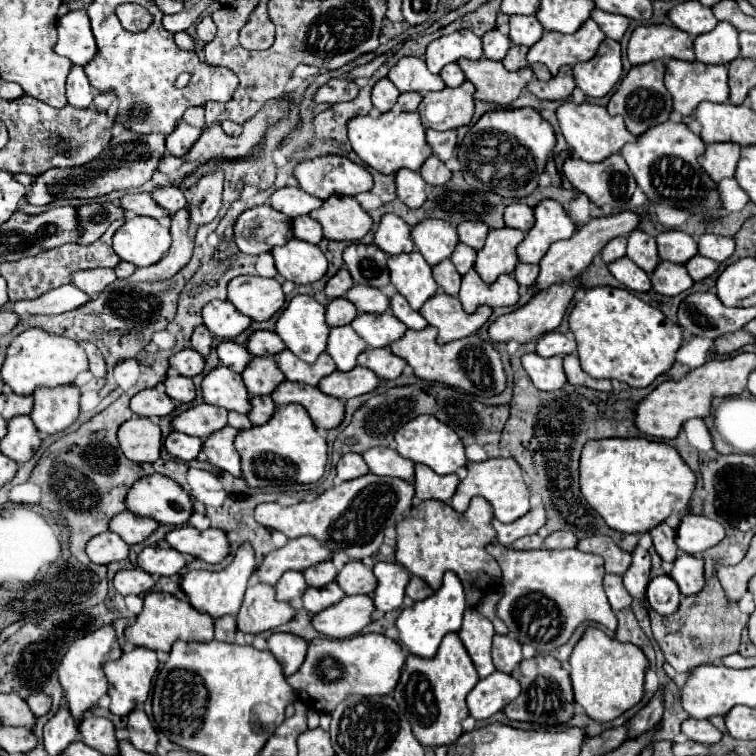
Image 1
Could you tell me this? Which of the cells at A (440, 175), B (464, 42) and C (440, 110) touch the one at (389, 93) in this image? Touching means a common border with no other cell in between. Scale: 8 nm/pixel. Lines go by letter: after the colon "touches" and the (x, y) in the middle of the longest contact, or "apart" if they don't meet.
A: apart
B: apart
C: apart

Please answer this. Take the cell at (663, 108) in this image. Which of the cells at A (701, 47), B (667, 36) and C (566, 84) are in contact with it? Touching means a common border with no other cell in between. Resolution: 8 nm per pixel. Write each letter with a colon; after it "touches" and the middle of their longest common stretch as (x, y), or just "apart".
A: apart
B: touches (650, 61)
C: apart

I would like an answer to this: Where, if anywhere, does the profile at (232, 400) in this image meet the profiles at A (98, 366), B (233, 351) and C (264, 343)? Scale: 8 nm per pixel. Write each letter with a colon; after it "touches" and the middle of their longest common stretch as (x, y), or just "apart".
A: apart
B: touches (229, 368)
C: apart

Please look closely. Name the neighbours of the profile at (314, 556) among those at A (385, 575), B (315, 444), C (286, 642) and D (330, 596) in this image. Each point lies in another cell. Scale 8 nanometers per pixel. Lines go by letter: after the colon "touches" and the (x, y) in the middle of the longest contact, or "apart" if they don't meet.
A: apart
B: apart
C: apart
D: apart

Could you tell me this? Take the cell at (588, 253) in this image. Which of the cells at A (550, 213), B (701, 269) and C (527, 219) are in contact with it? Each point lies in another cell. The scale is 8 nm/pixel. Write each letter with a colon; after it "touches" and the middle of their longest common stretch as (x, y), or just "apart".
A: touches (553, 243)
B: apart
C: apart

